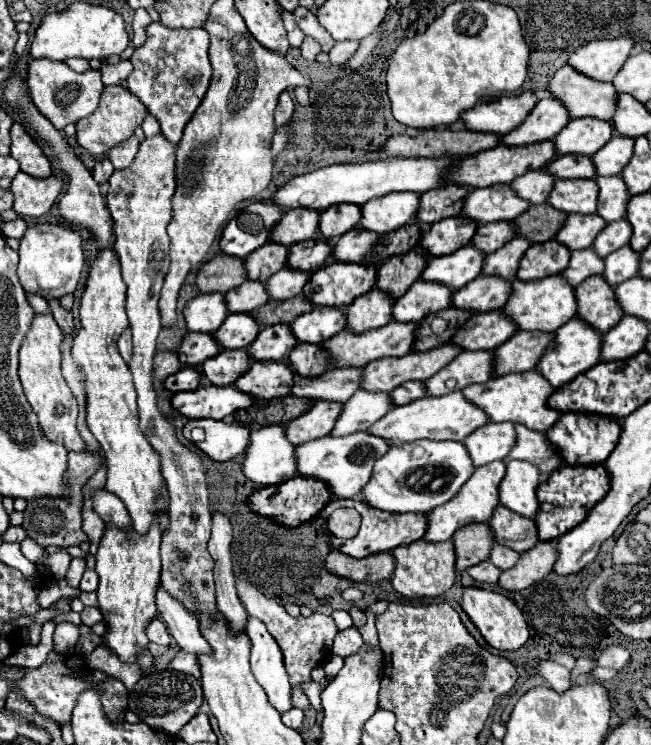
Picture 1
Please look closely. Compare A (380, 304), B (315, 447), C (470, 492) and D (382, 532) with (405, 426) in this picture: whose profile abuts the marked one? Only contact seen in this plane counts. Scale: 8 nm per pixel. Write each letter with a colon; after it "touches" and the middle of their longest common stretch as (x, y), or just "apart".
A: apart
B: touches (378, 438)
C: apart
D: apart

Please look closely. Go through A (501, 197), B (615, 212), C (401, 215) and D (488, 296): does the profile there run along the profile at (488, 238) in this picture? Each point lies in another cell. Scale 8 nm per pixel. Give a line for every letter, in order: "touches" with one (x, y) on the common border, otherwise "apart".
A: touches (494, 221)
B: apart
C: apart
D: apart

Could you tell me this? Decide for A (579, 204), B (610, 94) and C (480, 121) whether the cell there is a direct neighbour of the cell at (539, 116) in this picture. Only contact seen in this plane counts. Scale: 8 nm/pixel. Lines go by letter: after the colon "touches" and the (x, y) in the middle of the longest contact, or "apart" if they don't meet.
A: apart
B: touches (561, 106)
C: touches (522, 121)

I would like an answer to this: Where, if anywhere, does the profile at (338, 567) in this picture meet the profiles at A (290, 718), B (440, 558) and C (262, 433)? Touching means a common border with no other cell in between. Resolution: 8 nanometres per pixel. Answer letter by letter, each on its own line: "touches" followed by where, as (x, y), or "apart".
A: apart
B: touches (394, 564)
C: apart

